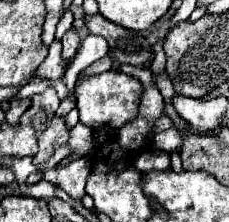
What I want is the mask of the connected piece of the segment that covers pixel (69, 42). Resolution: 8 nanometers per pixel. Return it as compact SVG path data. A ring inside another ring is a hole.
M72 26L64 38L62 38L62 44L64 44L64 50L62 50L62 56L64 58L72 58L76 52L78 52L78 46L80 46L80 36L78 36L78 30Z

